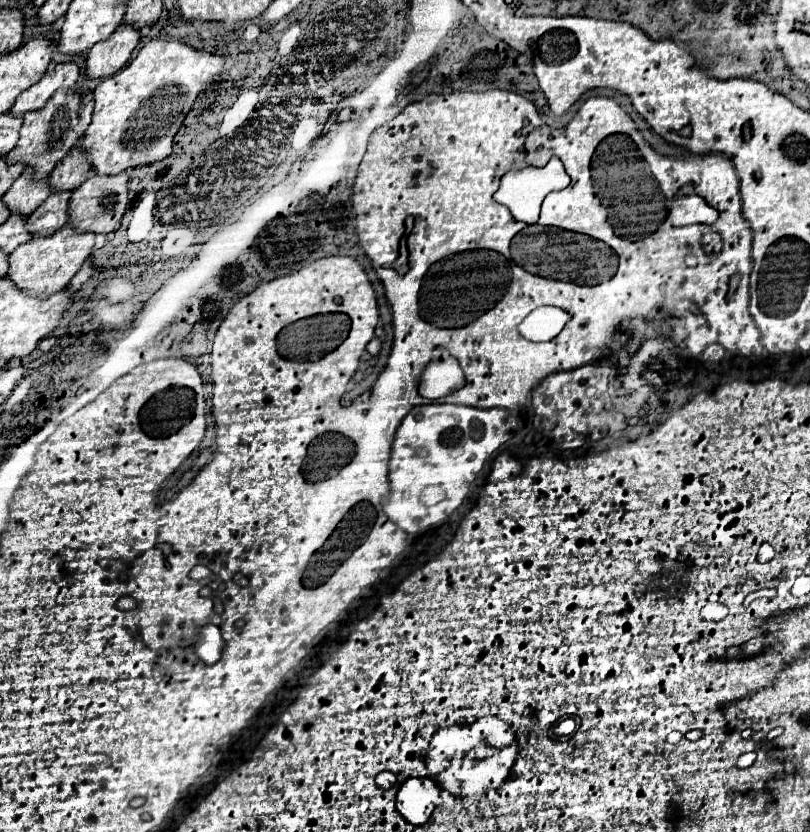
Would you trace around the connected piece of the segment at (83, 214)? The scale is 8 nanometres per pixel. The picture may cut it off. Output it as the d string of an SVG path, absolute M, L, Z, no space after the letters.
M127 172L115 174L115 176L91 176L87 178L81 188L77 188L71 194L71 212L69 220L81 230L91 230L91 232L111 232L111 222L121 222L125 210L127 210L127 182L129 176Z

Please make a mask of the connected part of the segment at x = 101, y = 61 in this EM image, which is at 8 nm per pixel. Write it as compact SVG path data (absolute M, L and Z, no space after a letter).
M121 24L107 40L101 40L87 52L87 76L107 78L121 70L131 58L131 52L139 40L141 34L137 28Z

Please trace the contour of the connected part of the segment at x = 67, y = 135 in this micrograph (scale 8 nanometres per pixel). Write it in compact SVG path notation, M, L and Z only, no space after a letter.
M61 88L59 92L55 92L55 96L51 96L51 100L45 104L45 108L41 108L41 112L27 112L25 120L23 120L23 128L21 128L21 138L19 138L17 146L5 156L5 160L9 164L23 162L27 166L33 166L37 180L47 178L51 174L53 166L61 158L67 156L69 148L79 138L79 134L77 134L79 104L81 104L81 96L75 90Z

